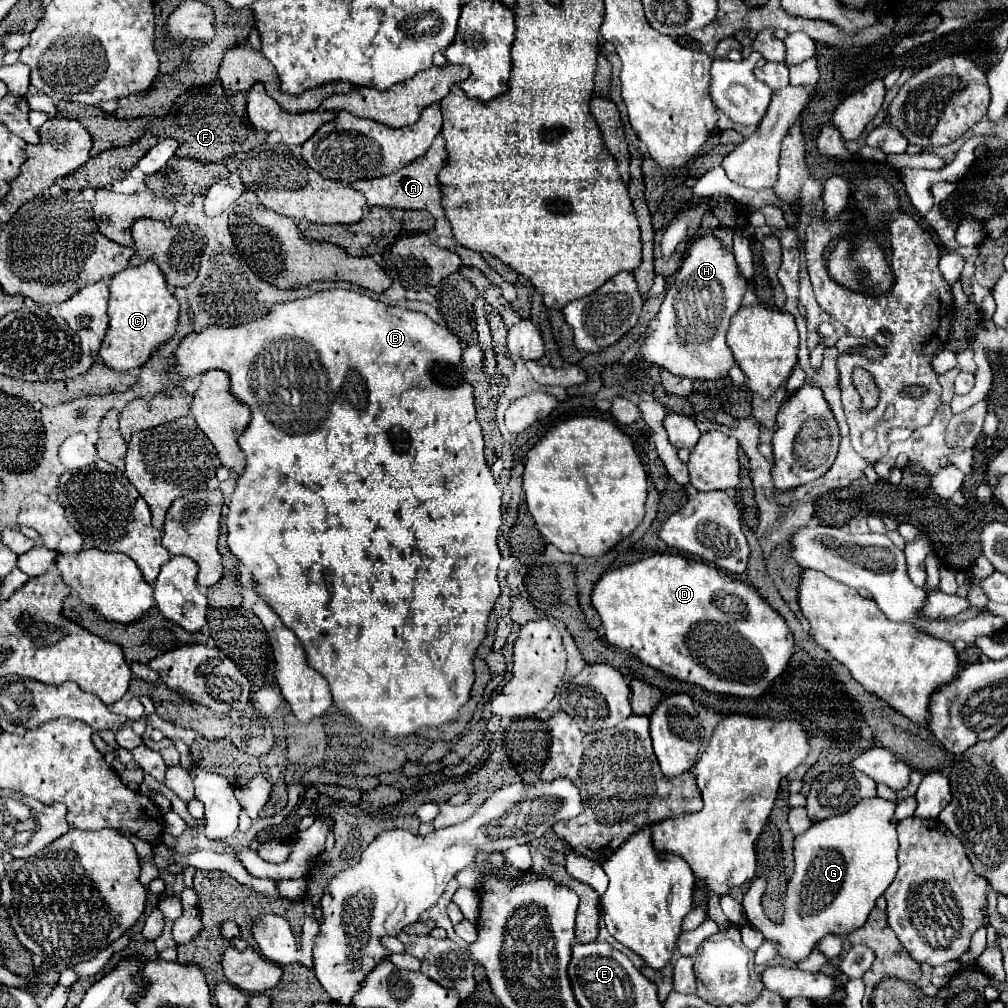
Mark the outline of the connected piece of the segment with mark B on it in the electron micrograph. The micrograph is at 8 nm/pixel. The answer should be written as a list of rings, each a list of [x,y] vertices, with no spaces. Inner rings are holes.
[[[328,289],[328,291],[314,291],[308,297],[302,299],[292,299],[292,301],[284,301],[274,305],[266,315],[236,325],[236,327],[216,327],[210,325],[206,329],[202,329],[200,333],[190,333],[186,339],[180,341],[180,345],[176,347],[174,355],[172,355],[172,369],[164,371],[170,373],[170,377],[180,377],[180,379],[190,379],[200,375],[202,371],[208,369],[220,369],[230,377],[230,393],[242,401],[242,405],[250,407],[252,411],[252,419],[250,425],[244,429],[244,433],[238,437],[238,445],[246,455],[246,469],[240,475],[236,489],[232,493],[232,501],[228,505],[228,547],[230,551],[248,567],[248,571],[252,573],[252,577],[258,581],[260,585],[260,593],[266,597],[268,605],[280,615],[280,619],[284,621],[284,625],[302,641],[306,655],[308,655],[308,663],[320,671],[328,683],[330,683],[330,691],[334,701],[346,711],[350,713],[360,725],[364,725],[370,733],[382,733],[386,737],[402,737],[402,735],[412,735],[416,729],[420,727],[438,727],[446,721],[452,721],[458,717],[460,707],[468,701],[470,697],[470,689],[474,683],[474,667],[472,667],[472,659],[476,655],[478,645],[484,641],[486,637],[486,625],[488,625],[488,615],[500,595],[500,587],[498,587],[498,563],[500,563],[500,551],[496,545],[496,537],[498,537],[498,527],[502,525],[502,501],[500,501],[500,491],[494,483],[494,477],[490,473],[490,467],[486,465],[484,459],[484,437],[480,431],[480,425],[476,421],[476,409],[474,409],[474,395],[472,395],[472,385],[466,381],[464,377],[464,369],[462,369],[462,347],[460,341],[454,333],[450,333],[446,327],[438,325],[436,321],[432,321],[426,313],[420,311],[410,311],[410,309],[402,309],[402,307],[390,307],[384,305],[382,301],[376,301],[368,295],[356,293],[356,291],[346,291],[346,289]]]

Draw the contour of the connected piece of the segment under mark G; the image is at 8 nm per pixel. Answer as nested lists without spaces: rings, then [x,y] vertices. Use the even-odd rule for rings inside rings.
[[[868,797],[854,805],[842,815],[828,817],[824,821],[812,823],[802,835],[794,839],[794,873],[786,883],[784,891],[784,921],[772,923],[762,909],[762,895],[766,891],[766,877],[756,877],[748,891],[744,893],[744,913],[752,927],[756,927],[766,939],[780,943],[780,955],[790,961],[802,961],[810,955],[812,947],[828,933],[848,935],[850,931],[862,927],[874,909],[876,899],[892,883],[898,871],[898,838],[896,827],[898,819],[894,815],[896,803],[884,797]]]

